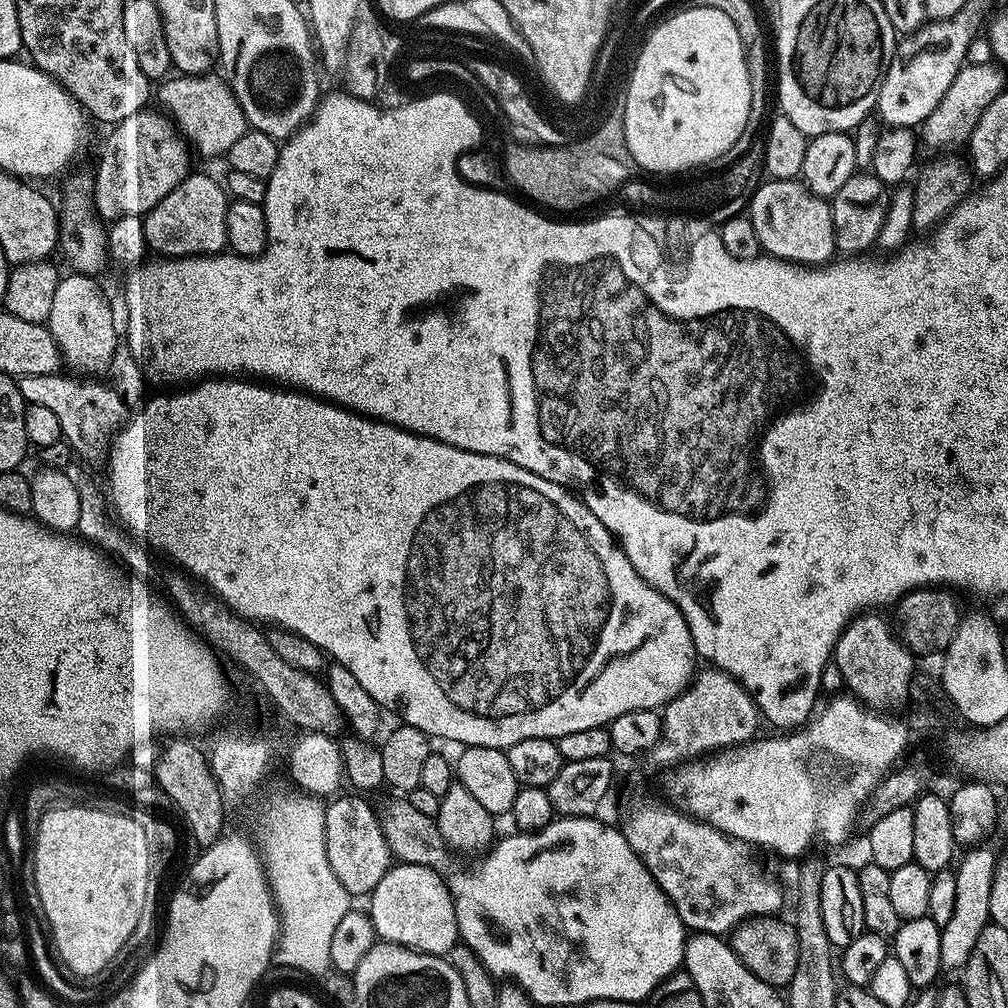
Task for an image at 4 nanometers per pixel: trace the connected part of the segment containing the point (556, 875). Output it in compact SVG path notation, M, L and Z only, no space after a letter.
M565 816L554 819L545 828L533 834L515 835L506 837L500 846L498 844L487 855L489 858L484 864L484 880L452 880L450 884L452 897L456 903L459 939L475 950L484 965L492 971L493 976L513 978L538 1006L543 1004L587 1006L592 1000L647 1001L658 985L683 965L686 929L680 920L678 910L660 889L650 870L646 870L640 856L634 854L634 850L630 850L630 842L626 842L619 827L611 828L610 825L603 824L600 818L591 816Z

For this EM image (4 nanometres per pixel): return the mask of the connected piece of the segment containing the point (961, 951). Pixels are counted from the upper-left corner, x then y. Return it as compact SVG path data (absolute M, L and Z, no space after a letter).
M986 849L968 850L961 862L960 868L955 869L956 881L958 882L958 895L954 901L954 914L950 922L942 925L942 962L944 968L963 969L967 964L970 954L974 954L974 946L978 942L978 937L982 935L982 930L991 921L990 914L990 886L994 878L996 869L997 853L986 852Z

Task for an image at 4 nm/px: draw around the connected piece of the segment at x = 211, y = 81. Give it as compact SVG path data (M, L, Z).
M176 74L165 79L159 88L160 100L165 104L163 107L177 121L180 119L184 123L183 131L187 133L190 140L190 135L192 135L191 143L194 146L196 143L197 148L204 156L223 157L230 150L230 146L234 146L234 142L238 142L238 138L242 138L242 134L246 134L250 130L246 114L223 75L186 76Z

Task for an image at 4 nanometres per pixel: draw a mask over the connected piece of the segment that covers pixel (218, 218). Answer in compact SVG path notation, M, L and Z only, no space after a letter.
M193 171L182 183L174 186L158 206L144 213L144 243L157 257L215 256L228 248L226 210L230 197L225 185L212 176Z

